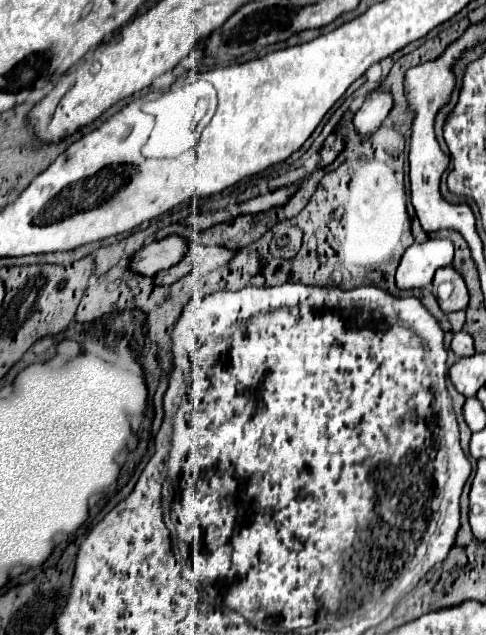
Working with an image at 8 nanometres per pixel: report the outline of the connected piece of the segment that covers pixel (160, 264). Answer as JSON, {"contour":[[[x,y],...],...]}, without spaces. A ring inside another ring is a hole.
{"contour":[[[176,234],[144,244],[144,248],[132,256],[132,270],[144,276],[154,276],[160,270],[174,266],[186,254],[186,250],[188,240]]]}

